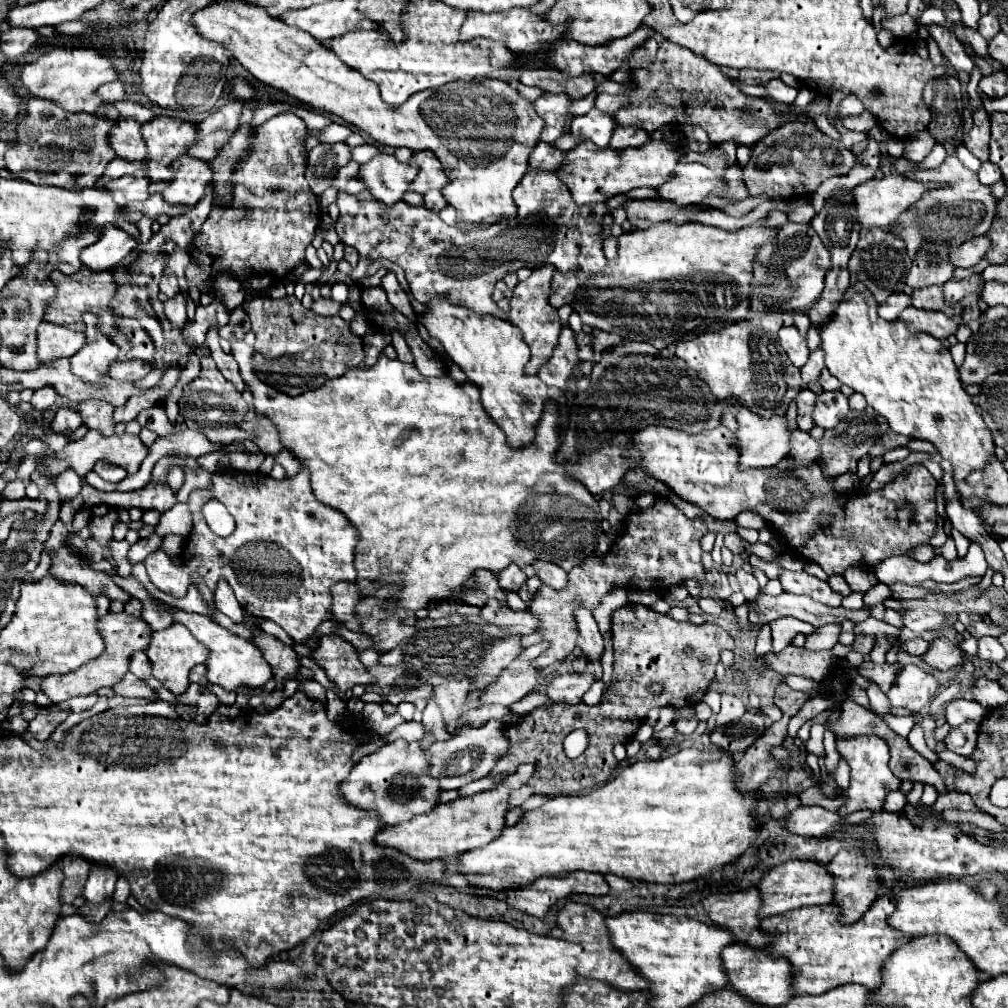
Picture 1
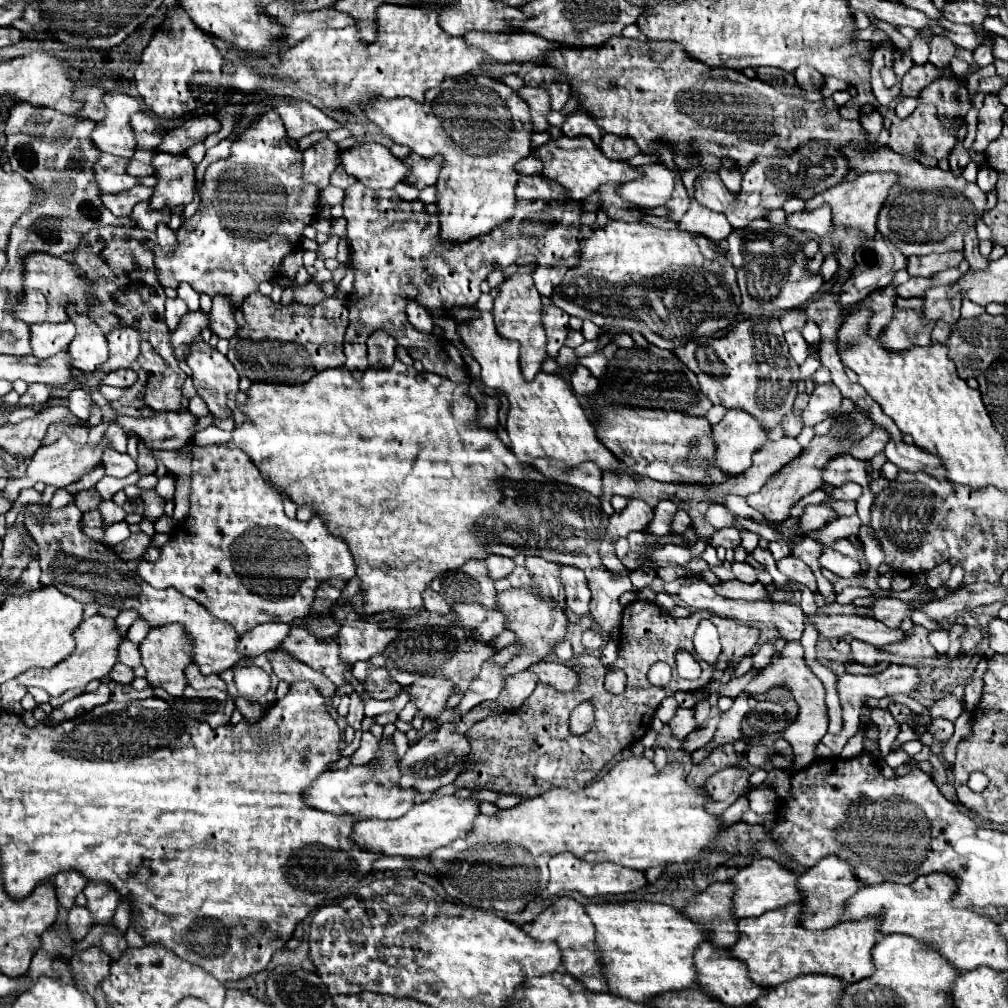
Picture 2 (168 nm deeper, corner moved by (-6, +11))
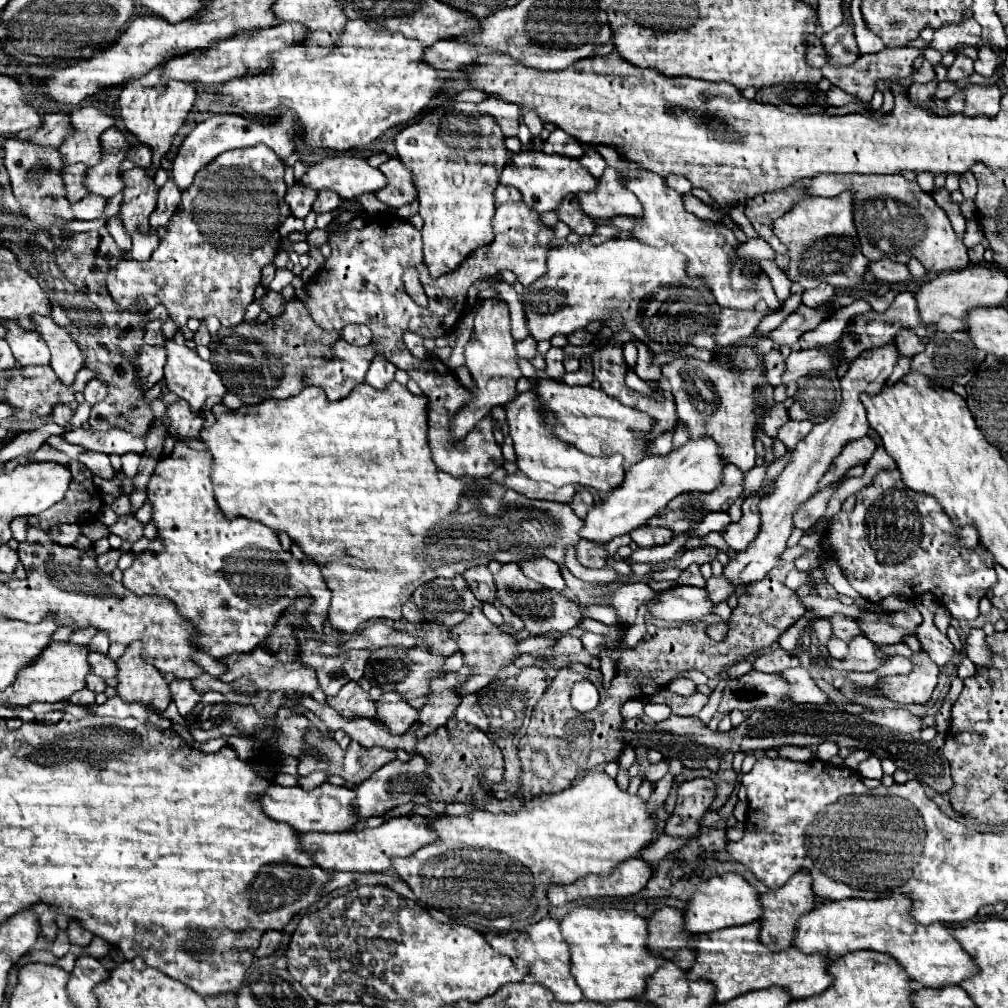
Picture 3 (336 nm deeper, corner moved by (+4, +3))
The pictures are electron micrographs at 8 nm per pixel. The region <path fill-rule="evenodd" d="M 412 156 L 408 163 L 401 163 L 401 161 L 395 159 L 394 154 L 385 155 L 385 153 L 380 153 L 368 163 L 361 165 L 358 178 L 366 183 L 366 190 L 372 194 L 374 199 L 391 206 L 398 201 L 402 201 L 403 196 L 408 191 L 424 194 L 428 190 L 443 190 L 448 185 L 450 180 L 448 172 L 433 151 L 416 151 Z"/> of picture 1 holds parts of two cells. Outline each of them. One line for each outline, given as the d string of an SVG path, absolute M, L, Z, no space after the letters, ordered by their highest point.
M416 151L412 156L408 163L418 166L418 175L410 185L411 191L424 194L428 190L443 190L448 185L448 172L433 151Z
M380 153L368 163L361 165L358 178L366 183L366 190L378 202L393 205L402 201L403 196L410 190L412 181L418 175L418 166L401 163L395 155Z

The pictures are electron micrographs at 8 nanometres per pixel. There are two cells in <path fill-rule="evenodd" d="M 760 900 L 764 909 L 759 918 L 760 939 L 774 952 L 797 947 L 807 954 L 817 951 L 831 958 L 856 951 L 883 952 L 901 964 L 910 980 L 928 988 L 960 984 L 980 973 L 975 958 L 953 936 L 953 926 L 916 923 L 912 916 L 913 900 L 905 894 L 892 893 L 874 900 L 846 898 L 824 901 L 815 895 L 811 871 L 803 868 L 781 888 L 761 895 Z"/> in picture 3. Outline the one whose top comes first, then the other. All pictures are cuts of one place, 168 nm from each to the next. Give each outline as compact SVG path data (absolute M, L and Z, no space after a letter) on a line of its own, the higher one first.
M806 868L796 871L788 883L781 888L771 889L766 894L761 895L760 900L764 909L759 918L761 922L760 939L774 952L783 952L794 947L793 939L795 939L797 932L798 921L812 910L816 910L823 901L822 898L815 895L812 874Z
M894 893L874 900L823 900L816 910L798 921L794 947L807 954L822 952L831 958L856 951L883 952L901 964L910 980L928 988L960 984L977 976L980 968L975 958L953 936L953 926L942 923L918 924L912 916L913 906L910 896Z

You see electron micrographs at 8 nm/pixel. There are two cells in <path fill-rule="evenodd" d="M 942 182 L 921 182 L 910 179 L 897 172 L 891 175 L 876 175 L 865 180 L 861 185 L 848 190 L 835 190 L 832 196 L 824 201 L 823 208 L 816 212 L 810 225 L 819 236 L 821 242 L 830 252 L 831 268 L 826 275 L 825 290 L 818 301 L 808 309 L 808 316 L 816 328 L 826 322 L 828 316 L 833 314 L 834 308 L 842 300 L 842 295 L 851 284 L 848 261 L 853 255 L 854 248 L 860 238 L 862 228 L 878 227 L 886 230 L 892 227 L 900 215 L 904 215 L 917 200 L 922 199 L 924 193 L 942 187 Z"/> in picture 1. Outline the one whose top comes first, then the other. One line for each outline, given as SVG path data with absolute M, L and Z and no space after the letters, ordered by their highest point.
M897 172L885 176L876 175L876 177L869 178L861 185L854 187L857 221L865 229L878 227L886 230L888 227L892 227L892 224L900 215L904 215L912 205L915 205L917 200L922 199L924 193L934 191L934 189L942 186L942 182L916 181Z
M854 188L848 190L835 190L832 196L824 201L823 208L816 212L810 225L819 236L821 242L830 252L831 268L826 275L825 290L818 301L808 309L808 316L816 328L826 322L828 316L833 314L834 308L842 300L842 295L851 284L848 261L853 255L854 248L857 248L857 242L860 238L862 226L857 221L857 208L854 204Z

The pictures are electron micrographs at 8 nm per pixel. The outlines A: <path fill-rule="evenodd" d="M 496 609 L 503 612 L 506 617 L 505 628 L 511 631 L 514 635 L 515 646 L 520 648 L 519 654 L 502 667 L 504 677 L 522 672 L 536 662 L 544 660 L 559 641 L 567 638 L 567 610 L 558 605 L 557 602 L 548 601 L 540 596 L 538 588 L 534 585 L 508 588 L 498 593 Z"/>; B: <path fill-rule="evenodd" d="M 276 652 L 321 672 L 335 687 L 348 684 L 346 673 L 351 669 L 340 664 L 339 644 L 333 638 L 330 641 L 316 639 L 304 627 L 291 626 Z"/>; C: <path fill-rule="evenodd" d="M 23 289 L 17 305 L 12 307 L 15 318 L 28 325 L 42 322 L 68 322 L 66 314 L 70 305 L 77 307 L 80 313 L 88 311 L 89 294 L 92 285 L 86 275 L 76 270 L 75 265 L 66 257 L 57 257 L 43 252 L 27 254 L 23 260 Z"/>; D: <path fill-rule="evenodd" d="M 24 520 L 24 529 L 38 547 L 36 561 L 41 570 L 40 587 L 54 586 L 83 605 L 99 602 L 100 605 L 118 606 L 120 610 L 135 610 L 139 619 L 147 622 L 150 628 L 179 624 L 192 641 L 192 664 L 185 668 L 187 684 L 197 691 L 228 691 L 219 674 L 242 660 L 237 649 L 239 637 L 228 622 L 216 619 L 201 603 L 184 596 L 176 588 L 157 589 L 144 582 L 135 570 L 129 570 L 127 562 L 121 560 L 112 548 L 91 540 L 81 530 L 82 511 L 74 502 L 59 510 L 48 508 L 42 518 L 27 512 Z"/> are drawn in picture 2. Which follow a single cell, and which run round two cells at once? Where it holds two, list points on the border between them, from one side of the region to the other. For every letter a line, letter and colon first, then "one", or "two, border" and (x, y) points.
A: one
B: one
C: one
D: two, border (192, 663), (204, 674), (216, 673), (218, 675)

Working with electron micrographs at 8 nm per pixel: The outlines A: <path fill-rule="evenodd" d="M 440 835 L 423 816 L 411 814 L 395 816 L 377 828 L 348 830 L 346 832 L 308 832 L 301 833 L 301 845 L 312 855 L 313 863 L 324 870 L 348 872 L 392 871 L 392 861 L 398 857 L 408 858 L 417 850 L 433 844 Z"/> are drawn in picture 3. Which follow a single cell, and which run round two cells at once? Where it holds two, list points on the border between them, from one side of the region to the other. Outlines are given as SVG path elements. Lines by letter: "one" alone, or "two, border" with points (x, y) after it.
A: one

